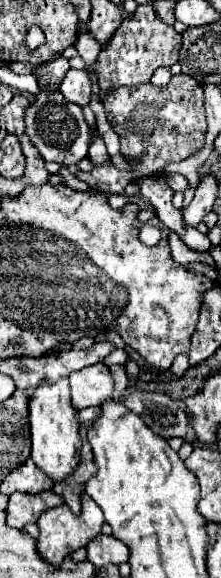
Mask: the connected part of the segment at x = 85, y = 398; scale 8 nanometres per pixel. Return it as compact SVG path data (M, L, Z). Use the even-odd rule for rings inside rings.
M100 362L84 370L72 372L70 388L72 388L72 402L76 408L100 406L104 400L112 398L114 380L110 376L110 370Z

